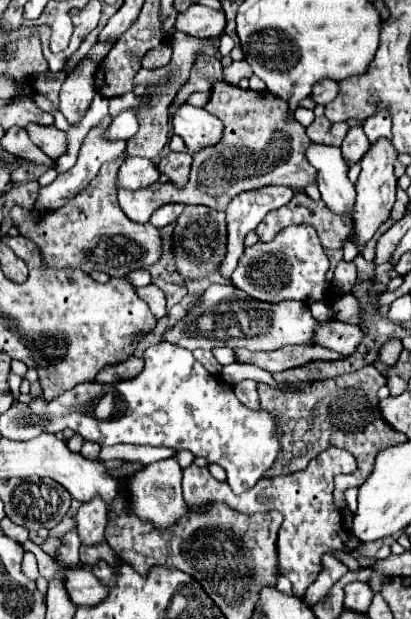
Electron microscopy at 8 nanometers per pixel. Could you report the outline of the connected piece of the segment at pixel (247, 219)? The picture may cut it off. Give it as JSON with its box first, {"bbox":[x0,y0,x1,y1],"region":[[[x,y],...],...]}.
{"bbox":[222,186,294,278],"region":[[[264,186],[252,192],[242,192],[230,202],[226,210],[228,254],[222,262],[222,276],[228,278],[234,272],[238,258],[244,252],[246,234],[252,232],[268,212],[288,204],[292,196],[294,190],[288,186]]]}

